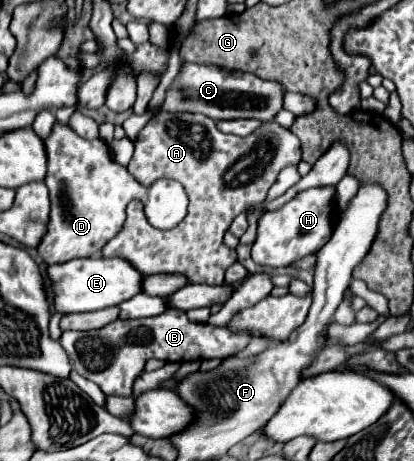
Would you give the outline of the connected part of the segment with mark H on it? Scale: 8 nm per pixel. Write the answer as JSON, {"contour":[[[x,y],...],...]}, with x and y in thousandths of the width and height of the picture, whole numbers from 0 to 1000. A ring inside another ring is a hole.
{"contour":[[[761,406],[717,419],[664,458],[640,458],[621,479],[621,518],[606,536],[606,562],[635,579],[698,579],[737,553],[766,549],[804,510],[809,406]]]}

